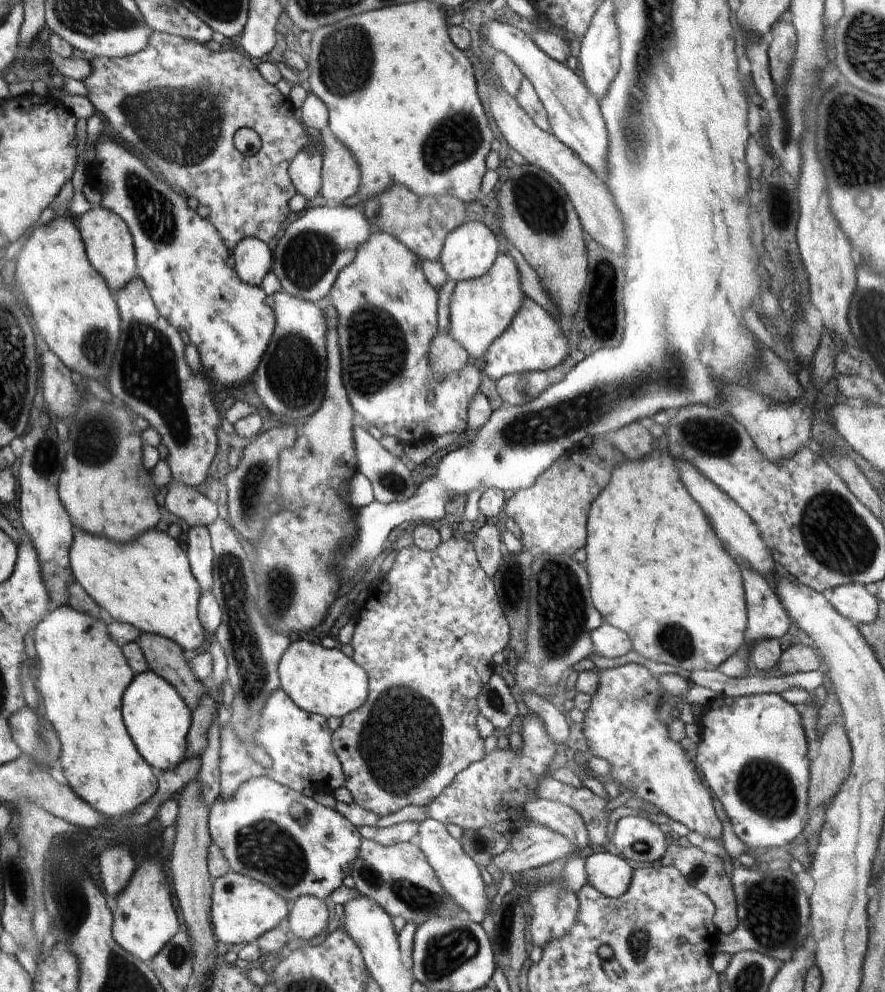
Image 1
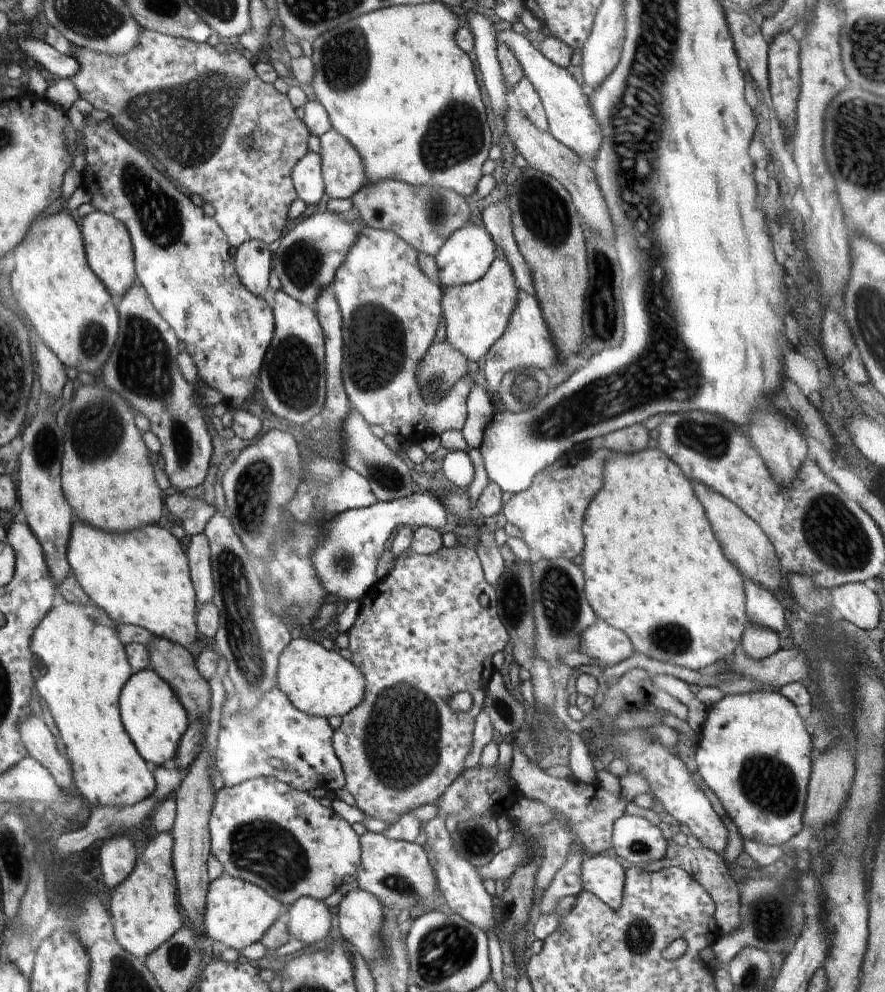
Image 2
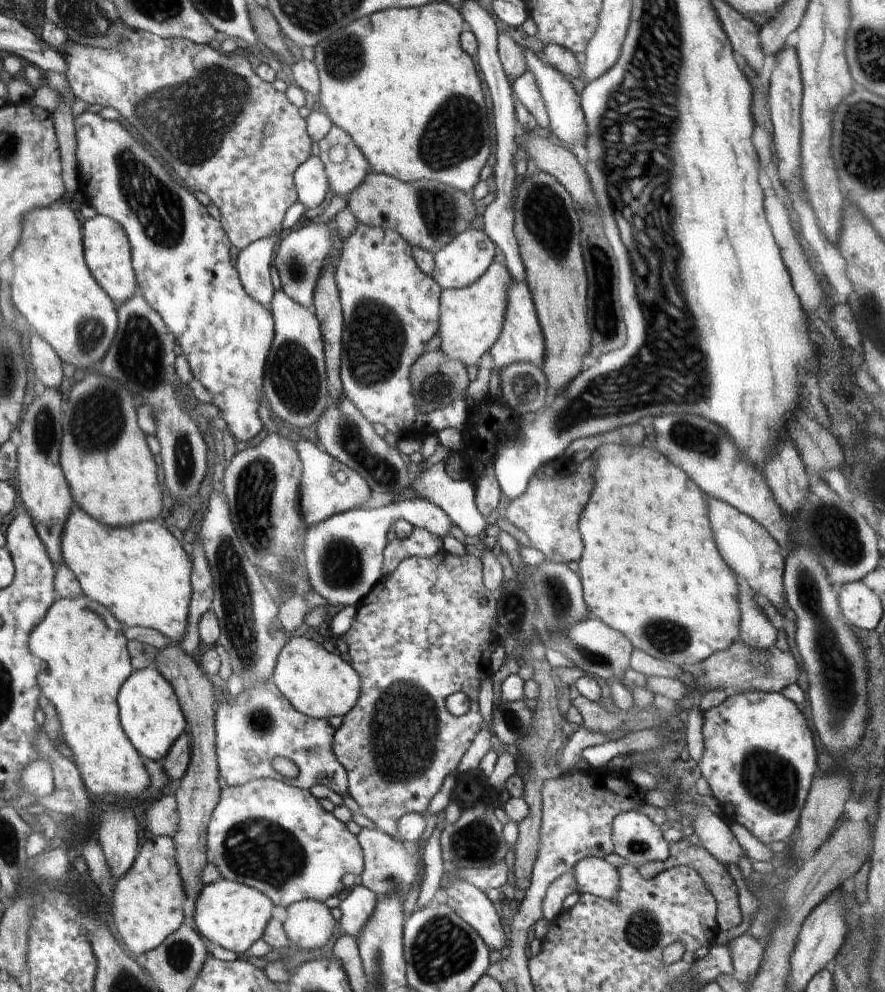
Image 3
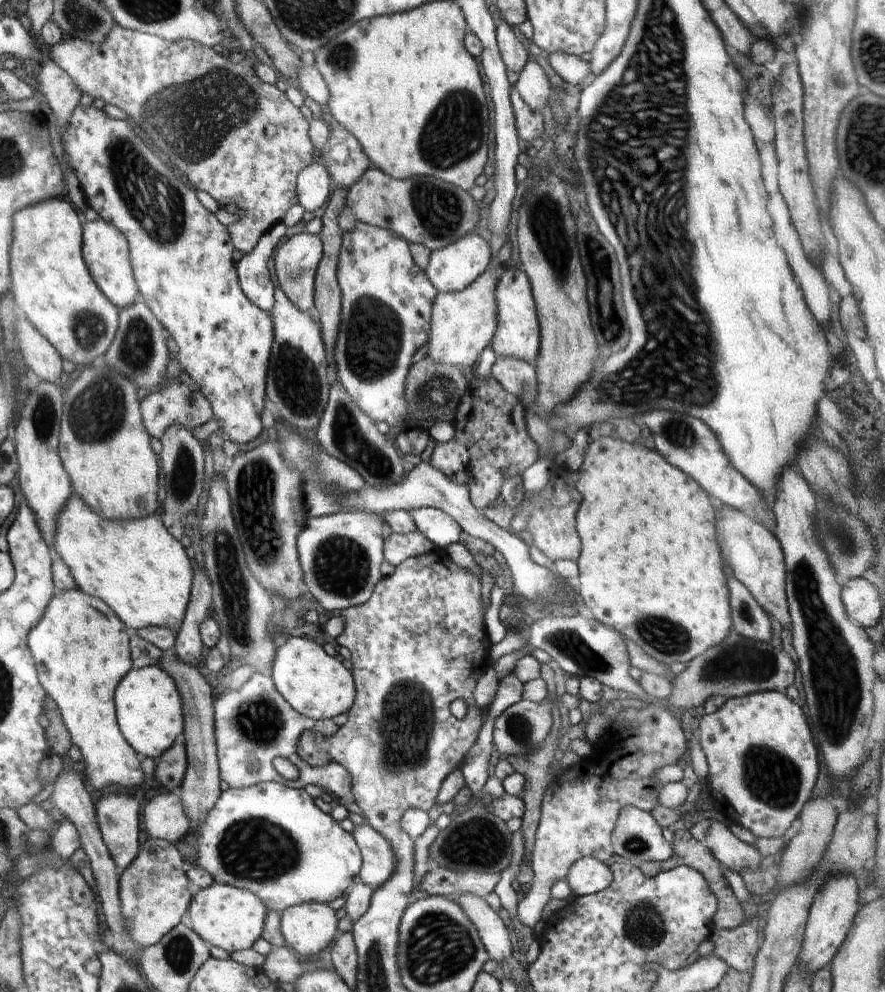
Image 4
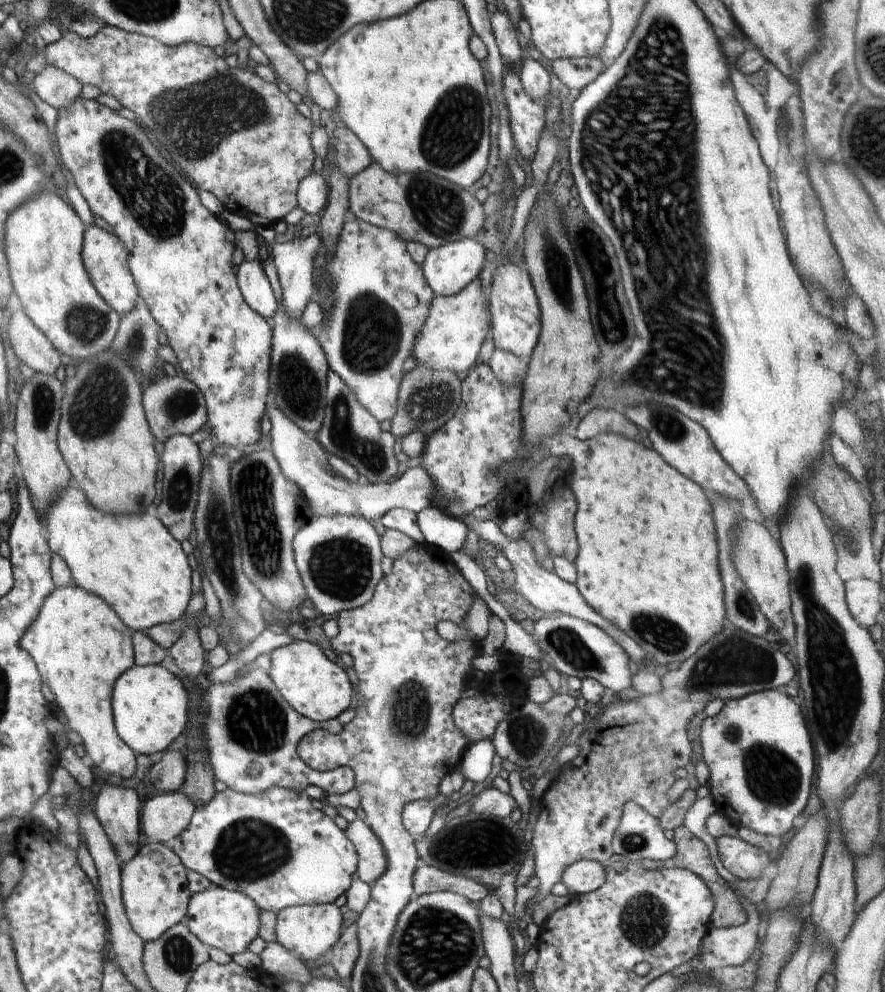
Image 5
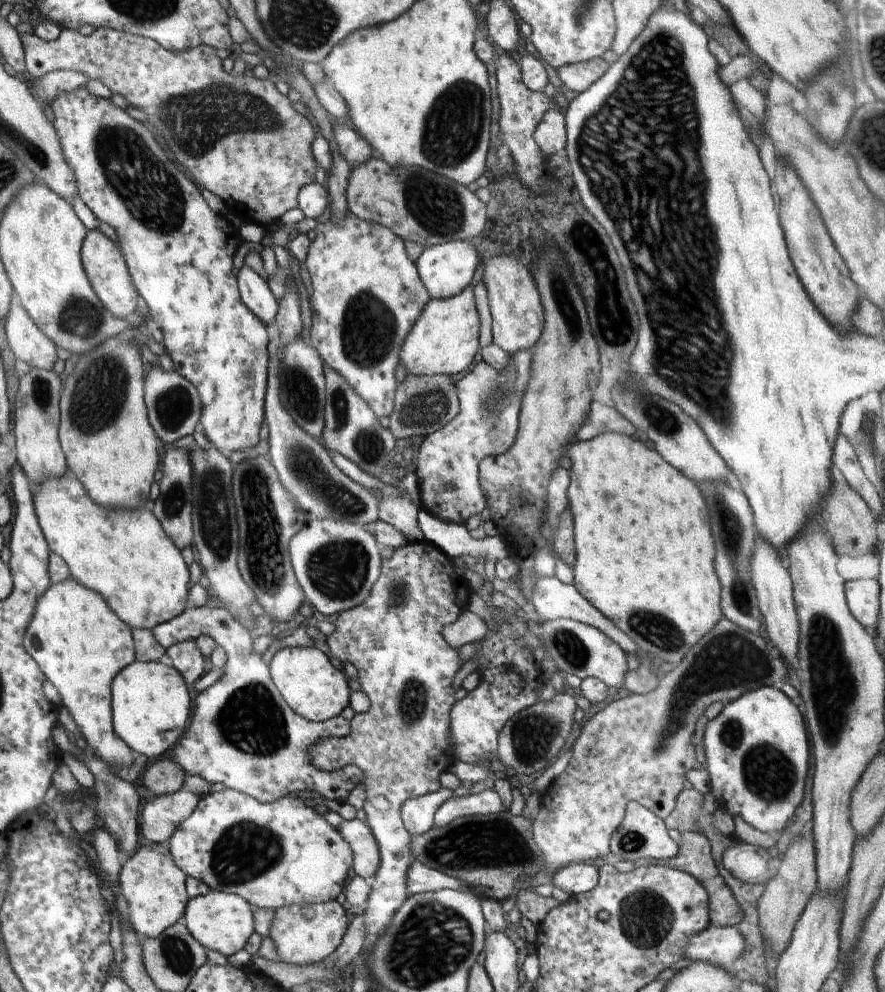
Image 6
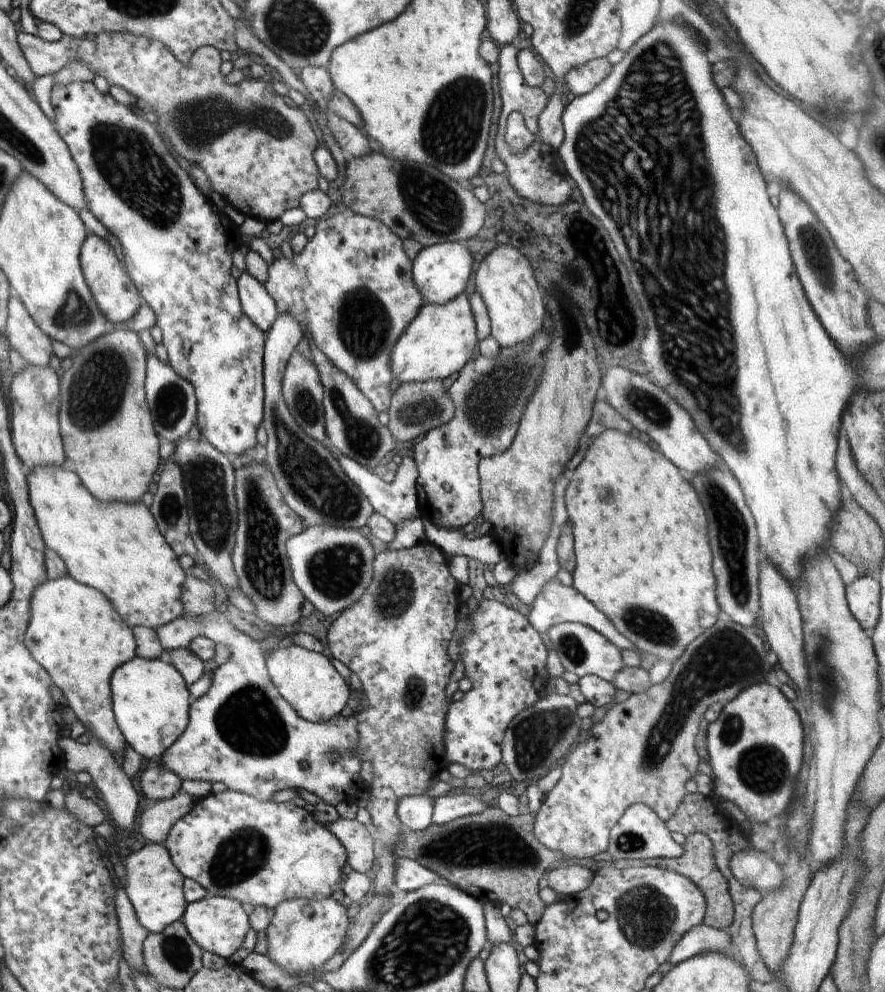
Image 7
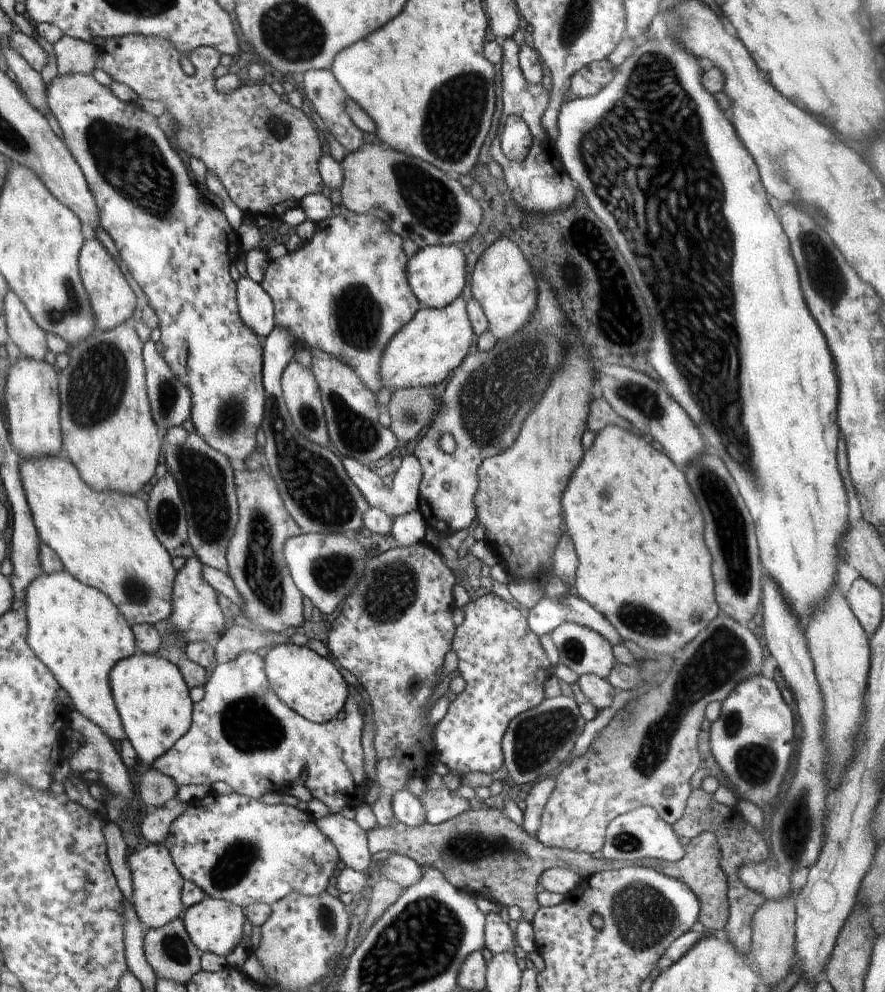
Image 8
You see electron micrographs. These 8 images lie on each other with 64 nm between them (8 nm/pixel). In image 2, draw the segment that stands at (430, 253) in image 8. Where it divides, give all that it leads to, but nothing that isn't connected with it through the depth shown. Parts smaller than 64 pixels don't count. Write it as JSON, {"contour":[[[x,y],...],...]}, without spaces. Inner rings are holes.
{"contour":[[[468,223],[464,228],[454,232],[441,246],[435,256],[438,265],[438,280],[440,286],[464,286],[480,280],[486,274],[492,261],[496,258],[495,252],[499,252],[497,244],[492,240],[492,236],[486,232],[483,226]]]}

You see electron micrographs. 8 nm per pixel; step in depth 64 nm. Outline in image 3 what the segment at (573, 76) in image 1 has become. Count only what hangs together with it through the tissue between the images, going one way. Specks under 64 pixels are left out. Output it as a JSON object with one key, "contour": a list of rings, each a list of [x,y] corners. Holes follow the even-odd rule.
{"contour":[[[524,49],[524,60],[526,60],[527,70],[532,72],[532,76],[540,88],[549,118],[549,130],[566,146],[573,147],[576,143],[586,144],[586,136],[588,136],[586,118],[584,118],[582,106],[580,106],[579,95],[574,91],[570,79],[566,78],[562,72],[558,72],[554,66],[548,66],[541,55],[532,50]]]}

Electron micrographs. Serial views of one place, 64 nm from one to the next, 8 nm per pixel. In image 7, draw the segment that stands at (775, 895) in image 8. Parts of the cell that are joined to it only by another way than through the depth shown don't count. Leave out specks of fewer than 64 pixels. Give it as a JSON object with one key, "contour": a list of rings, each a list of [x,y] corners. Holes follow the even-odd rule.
{"contour":[[[748,848],[732,854],[728,866],[742,886],[754,888],[763,895],[780,888],[784,882],[781,866],[773,860],[771,854],[761,849]]]}

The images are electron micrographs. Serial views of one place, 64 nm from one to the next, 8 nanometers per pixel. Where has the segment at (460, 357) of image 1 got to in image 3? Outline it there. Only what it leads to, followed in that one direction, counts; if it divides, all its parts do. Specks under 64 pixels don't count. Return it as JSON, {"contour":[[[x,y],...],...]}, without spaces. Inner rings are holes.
{"contour":[[[434,350],[415,360],[410,370],[410,384],[416,408],[426,414],[430,410],[442,410],[446,406],[452,406],[452,402],[456,400],[465,400],[469,380],[466,366],[460,360],[448,358],[442,350]]]}

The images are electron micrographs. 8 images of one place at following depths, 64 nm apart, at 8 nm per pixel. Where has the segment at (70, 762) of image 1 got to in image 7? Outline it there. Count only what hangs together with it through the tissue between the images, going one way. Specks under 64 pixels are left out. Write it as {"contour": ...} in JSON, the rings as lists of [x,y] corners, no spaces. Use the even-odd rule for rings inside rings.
{"contour":[[[68,573],[56,580],[47,580],[36,586],[30,600],[31,622],[27,625],[26,644],[35,657],[36,662],[51,675],[52,682],[58,686],[68,702],[68,707],[76,714],[76,718],[87,728],[88,735],[100,738],[112,754],[123,758],[126,742],[123,732],[113,712],[111,696],[111,678],[114,670],[136,657],[136,644],[131,626],[116,610],[114,604],[102,591],[84,583],[76,582]]]}

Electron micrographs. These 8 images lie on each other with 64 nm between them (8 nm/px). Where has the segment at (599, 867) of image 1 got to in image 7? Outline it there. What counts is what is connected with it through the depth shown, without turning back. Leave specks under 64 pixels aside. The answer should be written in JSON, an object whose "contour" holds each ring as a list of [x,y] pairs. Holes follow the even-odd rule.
{"contour":[[[570,864],[548,872],[548,886],[563,896],[576,894],[590,886],[594,871],[581,865]]]}

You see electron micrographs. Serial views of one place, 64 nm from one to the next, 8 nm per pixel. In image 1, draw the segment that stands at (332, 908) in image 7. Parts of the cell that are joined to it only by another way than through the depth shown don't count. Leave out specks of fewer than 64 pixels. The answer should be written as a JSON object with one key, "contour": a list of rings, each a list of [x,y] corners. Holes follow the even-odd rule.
{"contour":[[[302,895],[291,902],[287,918],[293,937],[312,940],[328,926],[328,907],[319,898]]]}

